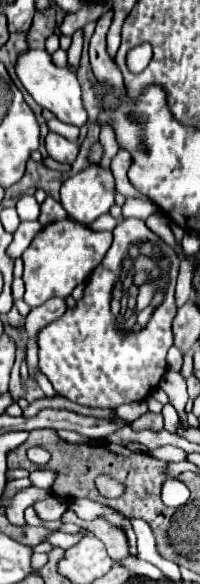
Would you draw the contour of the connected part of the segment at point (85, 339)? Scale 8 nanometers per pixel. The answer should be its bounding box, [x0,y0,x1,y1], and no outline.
[38,219,180,409]

